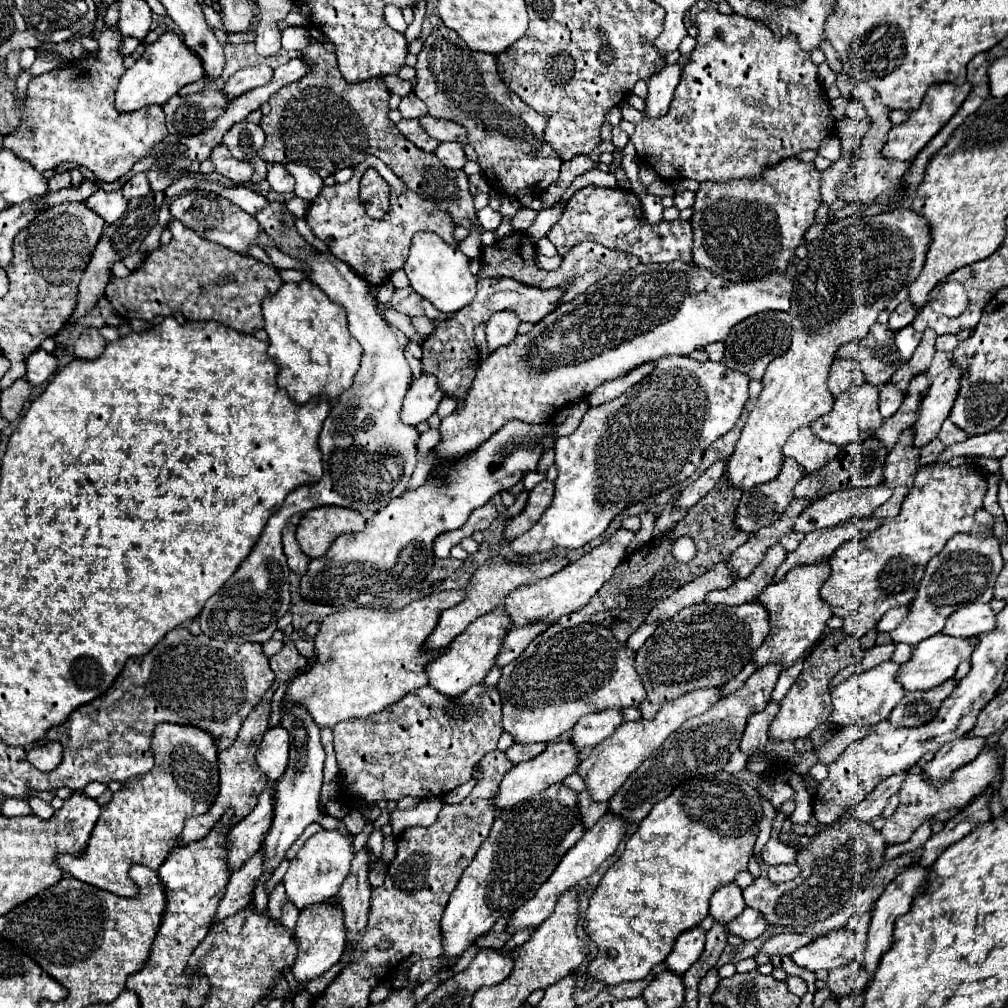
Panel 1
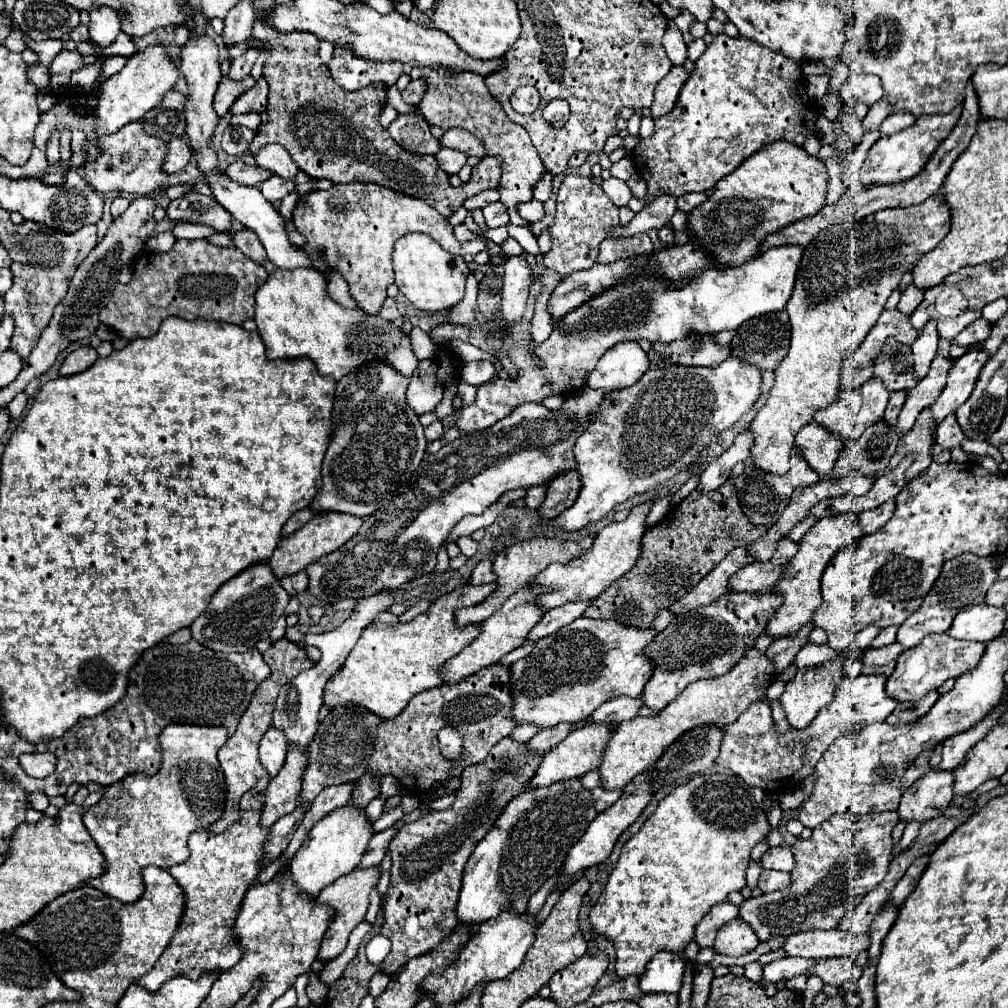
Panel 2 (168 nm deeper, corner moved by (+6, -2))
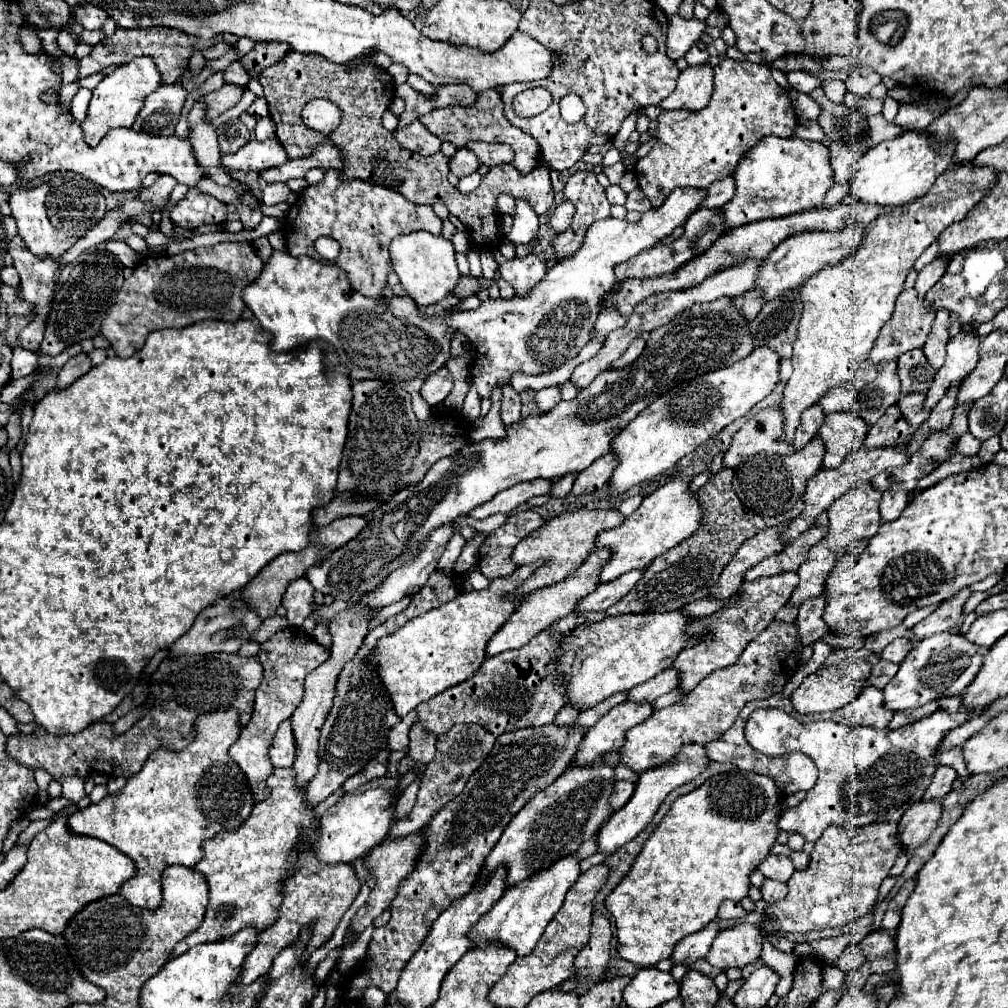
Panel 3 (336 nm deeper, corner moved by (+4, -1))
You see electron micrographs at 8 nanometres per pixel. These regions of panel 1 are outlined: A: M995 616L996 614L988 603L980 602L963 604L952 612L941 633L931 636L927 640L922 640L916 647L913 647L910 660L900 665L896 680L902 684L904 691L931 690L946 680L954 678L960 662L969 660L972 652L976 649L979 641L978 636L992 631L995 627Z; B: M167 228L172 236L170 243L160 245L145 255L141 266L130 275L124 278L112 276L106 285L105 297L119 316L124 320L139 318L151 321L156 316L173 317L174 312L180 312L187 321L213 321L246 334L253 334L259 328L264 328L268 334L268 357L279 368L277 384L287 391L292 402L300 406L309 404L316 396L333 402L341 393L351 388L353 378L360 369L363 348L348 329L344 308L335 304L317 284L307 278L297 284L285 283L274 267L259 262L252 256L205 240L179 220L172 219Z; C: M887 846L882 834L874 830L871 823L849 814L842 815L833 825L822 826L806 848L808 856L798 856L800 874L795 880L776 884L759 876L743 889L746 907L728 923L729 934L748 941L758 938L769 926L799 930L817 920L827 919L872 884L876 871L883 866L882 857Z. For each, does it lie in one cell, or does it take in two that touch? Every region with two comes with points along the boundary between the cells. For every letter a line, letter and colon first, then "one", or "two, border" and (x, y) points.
A: two, border (941, 633), (957, 637), (977, 637)
B: two, border (285, 283), (274, 294), (268, 295), (261, 302), (264, 320), (263, 327)
C: two, border (746, 907), (749, 906), (758, 910), (770, 925)

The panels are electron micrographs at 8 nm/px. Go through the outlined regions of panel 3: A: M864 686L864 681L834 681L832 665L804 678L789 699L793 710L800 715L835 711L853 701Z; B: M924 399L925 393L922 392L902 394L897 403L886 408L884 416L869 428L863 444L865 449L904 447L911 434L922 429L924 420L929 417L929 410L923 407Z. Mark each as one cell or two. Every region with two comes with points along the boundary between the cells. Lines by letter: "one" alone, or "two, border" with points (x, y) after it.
A: one
B: two, border (896, 404), (900, 416), (914, 430)

